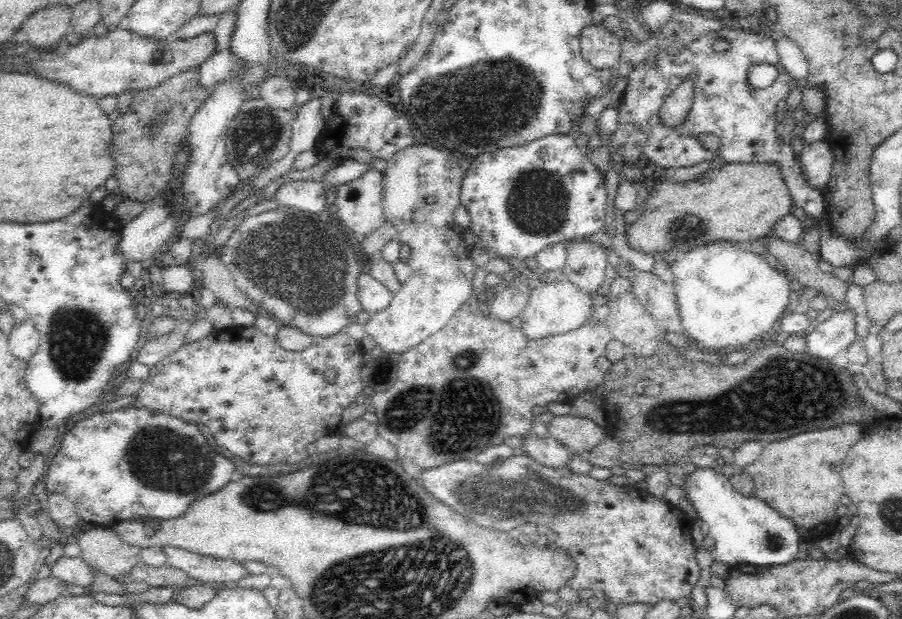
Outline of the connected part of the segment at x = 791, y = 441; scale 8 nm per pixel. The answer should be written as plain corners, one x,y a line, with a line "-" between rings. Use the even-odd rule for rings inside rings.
840,424
826,430
812,430
802,434
795,434
778,442
765,444
760,458
745,466
739,473
746,476
753,485
753,496
763,500
770,508
786,519
792,519
799,536
806,536
805,530
824,530
830,522
838,519
836,506
839,506
840,496
844,493
841,470
850,447
862,438
866,426
856,424

